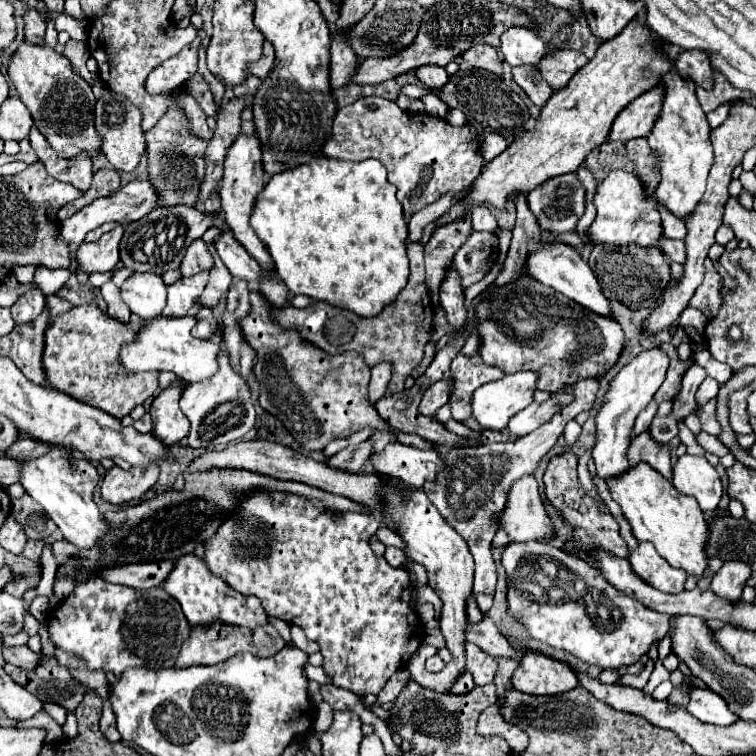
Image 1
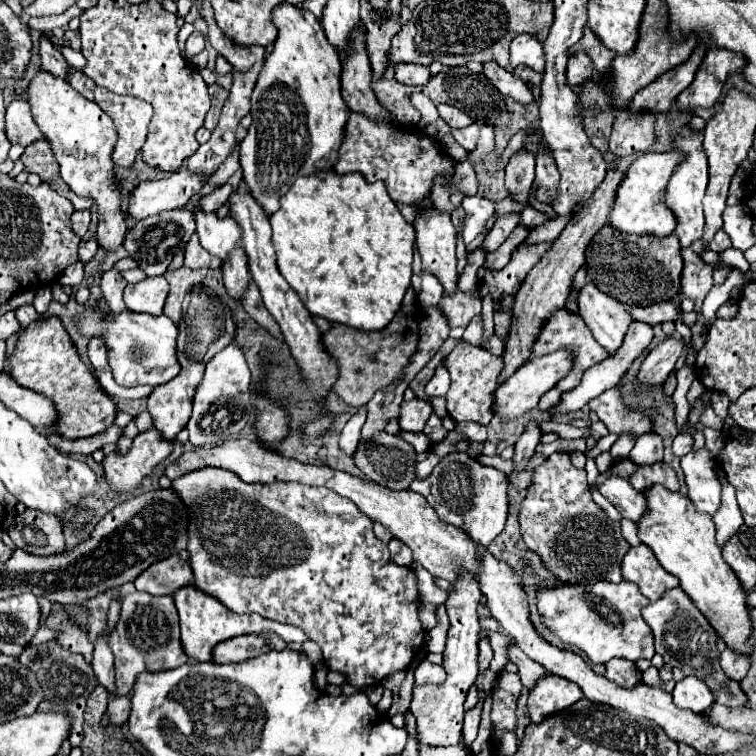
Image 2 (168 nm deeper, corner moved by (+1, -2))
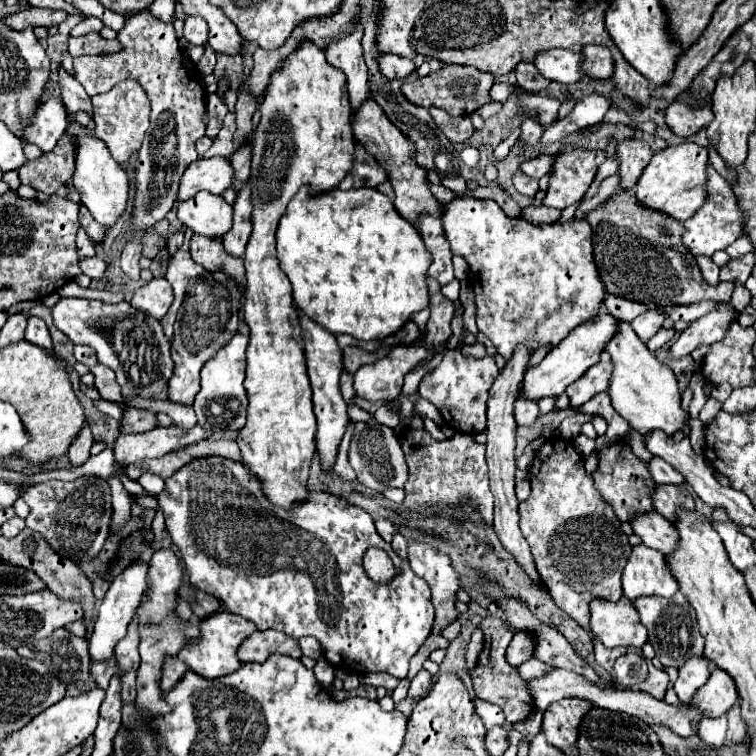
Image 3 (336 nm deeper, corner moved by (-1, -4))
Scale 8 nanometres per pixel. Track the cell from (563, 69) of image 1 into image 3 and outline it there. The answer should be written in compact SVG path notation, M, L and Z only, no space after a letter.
M589 45L585 53L585 73L591 77L611 77L613 75L613 55L603 45Z

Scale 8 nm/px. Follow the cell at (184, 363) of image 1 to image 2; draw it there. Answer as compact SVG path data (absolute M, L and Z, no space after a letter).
M93 311L83 313L77 319L77 327L83 335L95 337L101 335L109 349L109 365L115 381L125 387L133 385L163 385L179 375L179 359L177 359L177 325L167 319L167 315L149 315L149 313L133 313L125 311L119 317L107 321Z

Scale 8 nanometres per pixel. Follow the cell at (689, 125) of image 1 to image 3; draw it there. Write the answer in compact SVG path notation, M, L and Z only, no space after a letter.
M711 165L707 167L707 177L709 177L707 201L691 219L685 221L683 243L691 249L693 255L707 255L707 257L711 257L715 251L727 249L727 245L731 245L735 239L745 235L745 219L743 219L739 201L737 201L737 197L733 193L731 185Z

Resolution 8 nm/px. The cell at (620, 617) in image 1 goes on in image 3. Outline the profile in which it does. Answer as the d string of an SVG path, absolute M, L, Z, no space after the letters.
M595 599L591 603L591 631L605 647L637 647L647 643L647 629L641 625L631 601L609 603Z

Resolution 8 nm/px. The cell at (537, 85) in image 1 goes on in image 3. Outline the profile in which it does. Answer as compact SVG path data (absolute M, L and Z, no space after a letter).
M519 63L515 67L515 77L517 77L517 87L529 93L539 93L547 89L551 83L549 79L541 77L541 73L537 73L537 67L533 63Z

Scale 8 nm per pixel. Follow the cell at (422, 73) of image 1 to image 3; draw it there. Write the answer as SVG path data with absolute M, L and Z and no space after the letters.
M381 55L379 57L379 73L387 79L403 79L415 71L411 59L397 57L397 55Z

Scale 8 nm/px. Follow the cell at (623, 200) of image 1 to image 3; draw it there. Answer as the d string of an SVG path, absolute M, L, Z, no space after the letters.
M697 143L671 145L653 155L653 159L643 169L635 185L635 195L649 209L663 211L683 223L705 203L705 193L707 193L705 189L707 171L705 169L707 169L707 149L705 147Z

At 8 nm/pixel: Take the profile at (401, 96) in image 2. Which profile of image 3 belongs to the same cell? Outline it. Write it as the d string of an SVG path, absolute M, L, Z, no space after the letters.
M443 65L439 71L429 73L427 77L421 77L417 81L407 81L403 85L403 95L413 101L415 105L421 107L439 107L447 111L449 115L471 115L485 103L489 103L489 89L495 83L491 73L483 73L473 67L463 67L463 65Z

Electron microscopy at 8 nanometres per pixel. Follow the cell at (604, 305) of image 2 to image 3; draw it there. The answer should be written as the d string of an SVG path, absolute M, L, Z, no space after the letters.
M621 323L619 333L609 341L605 351L611 355L615 365L609 385L609 395L615 411L625 421L629 421L629 425L643 437L649 437L649 433L655 429L661 429L669 437L673 437L677 431L683 431L683 435L689 437L689 413L681 407L681 391L677 385L677 377L673 375L671 367L661 363L645 347L645 343L633 333L629 323Z

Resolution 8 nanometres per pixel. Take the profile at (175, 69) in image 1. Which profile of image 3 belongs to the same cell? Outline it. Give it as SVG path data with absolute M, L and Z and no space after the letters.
M187 15L187 17L185 17L183 37L185 37L189 43L193 43L193 45L205 45L207 39L209 39L207 35L209 35L209 29L207 29L203 17L193 17L193 15Z

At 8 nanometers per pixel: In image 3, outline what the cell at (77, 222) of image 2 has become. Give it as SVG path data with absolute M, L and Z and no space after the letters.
M79 229L79 233L77 233L77 251L79 251L79 257L95 257L97 255L93 243L89 241L89 237L85 235L83 229Z

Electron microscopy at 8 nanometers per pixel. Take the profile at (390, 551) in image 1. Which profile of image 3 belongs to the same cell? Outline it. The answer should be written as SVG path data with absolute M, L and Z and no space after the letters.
M395 533L393 539L391 539L391 547L395 549L395 553L401 557L401 559L407 559L407 537L401 535L401 533Z

